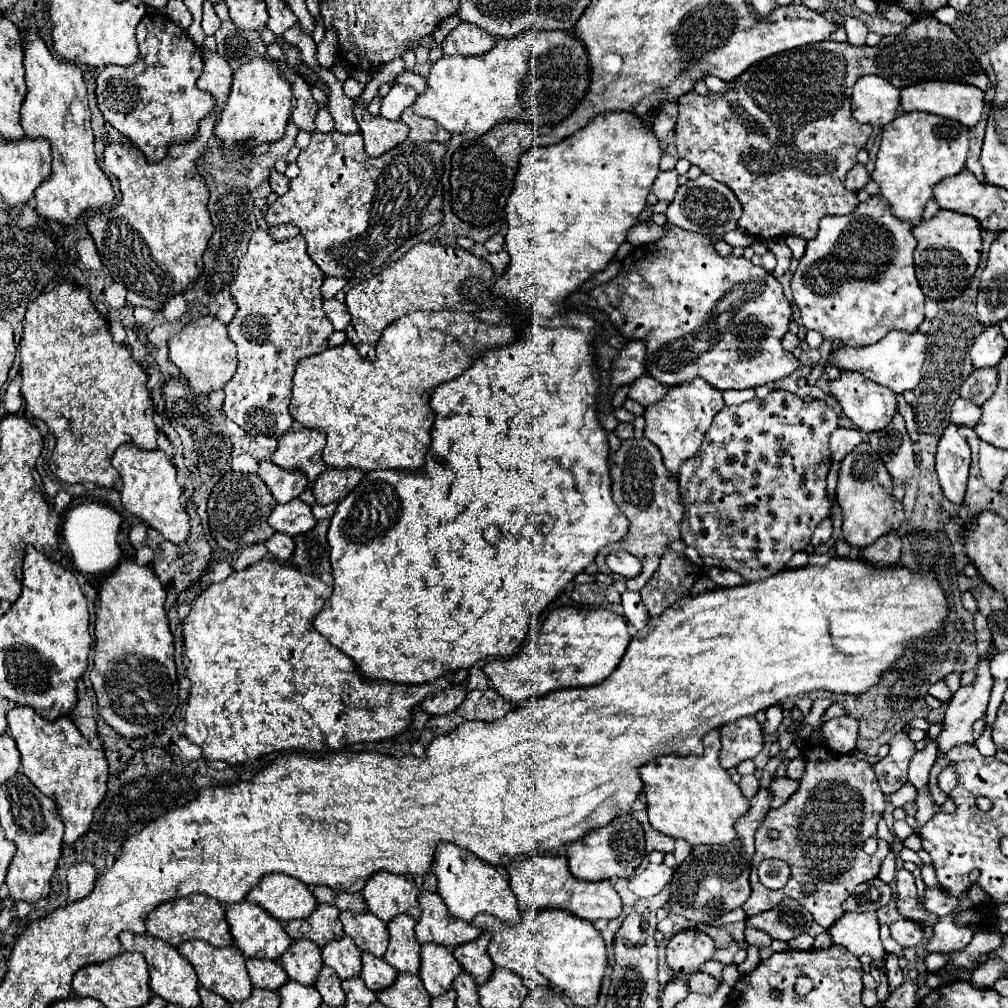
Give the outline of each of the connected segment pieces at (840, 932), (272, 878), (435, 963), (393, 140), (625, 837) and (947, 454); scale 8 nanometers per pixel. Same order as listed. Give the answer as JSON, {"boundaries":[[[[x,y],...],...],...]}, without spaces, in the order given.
{"boundaries":[[[[875,912],[845,914],[827,932],[833,944],[845,946],[855,956],[869,954],[875,960],[875,964],[881,962],[883,952],[875,952],[875,950],[883,950],[881,940],[879,940],[879,922],[877,922]]],[[[277,872],[265,874],[247,894],[247,900],[265,908],[281,922],[309,916],[317,906],[317,900],[307,884]]],[[[433,942],[421,944],[419,978],[431,996],[441,996],[445,990],[449,990],[461,970],[461,964],[453,958],[449,948]]],[[[357,98],[353,100],[353,114],[359,122],[367,156],[381,156],[407,138],[409,126],[405,126],[403,120],[391,122],[383,116],[371,116],[367,108],[359,108]]],[[[631,814],[619,816],[617,820],[613,820],[613,824],[607,824],[605,828],[597,828],[597,832],[591,832],[589,836],[585,836],[585,840],[577,840],[577,844],[571,844],[567,850],[569,868],[573,876],[589,882],[611,880],[619,876],[629,878],[639,868],[643,856],[645,856],[643,828],[639,822],[635,824]]],[[[949,424],[937,446],[937,476],[943,488],[943,494],[961,504],[967,488],[971,450],[957,424]]]]}

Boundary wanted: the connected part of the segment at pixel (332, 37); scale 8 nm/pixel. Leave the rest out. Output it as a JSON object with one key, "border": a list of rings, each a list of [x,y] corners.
{"border":[[[327,30],[323,40],[317,44],[317,66],[331,68],[337,58],[337,32]]]}

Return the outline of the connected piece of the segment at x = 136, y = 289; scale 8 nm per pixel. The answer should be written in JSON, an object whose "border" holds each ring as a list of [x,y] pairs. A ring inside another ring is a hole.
{"border":[[[207,140],[189,142],[181,146],[169,148],[167,156],[159,162],[147,162],[145,156],[135,146],[111,144],[105,148],[103,164],[105,170],[119,180],[121,202],[113,208],[99,210],[87,220],[87,230],[95,240],[97,252],[105,268],[115,282],[123,282],[127,288],[127,304],[131,306],[147,306],[153,312],[163,310],[165,302],[175,294],[183,292],[187,286],[195,282],[195,278],[203,272],[203,252],[213,234],[211,216],[207,212],[209,190],[205,186],[203,176],[199,174],[195,160],[207,150]]]}

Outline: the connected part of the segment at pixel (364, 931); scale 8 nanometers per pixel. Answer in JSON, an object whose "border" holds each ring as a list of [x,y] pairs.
{"border":[[[341,912],[339,920],[343,922],[343,930],[347,936],[355,940],[355,944],[363,952],[371,952],[375,956],[383,956],[387,950],[389,934],[387,934],[387,924],[373,916],[371,912]]]}

